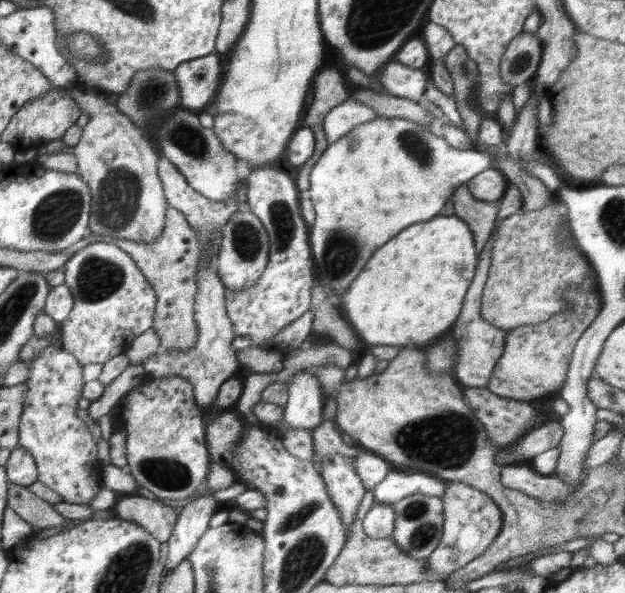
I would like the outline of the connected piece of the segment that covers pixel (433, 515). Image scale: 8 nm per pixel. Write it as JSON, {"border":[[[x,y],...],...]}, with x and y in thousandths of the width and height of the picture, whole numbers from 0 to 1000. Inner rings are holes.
{"border":[[[661,831],[651,835],[629,850],[630,853],[630,892],[626,899],[632,916],[654,939],[682,943],[702,919],[709,899],[710,850],[702,838]]]}

